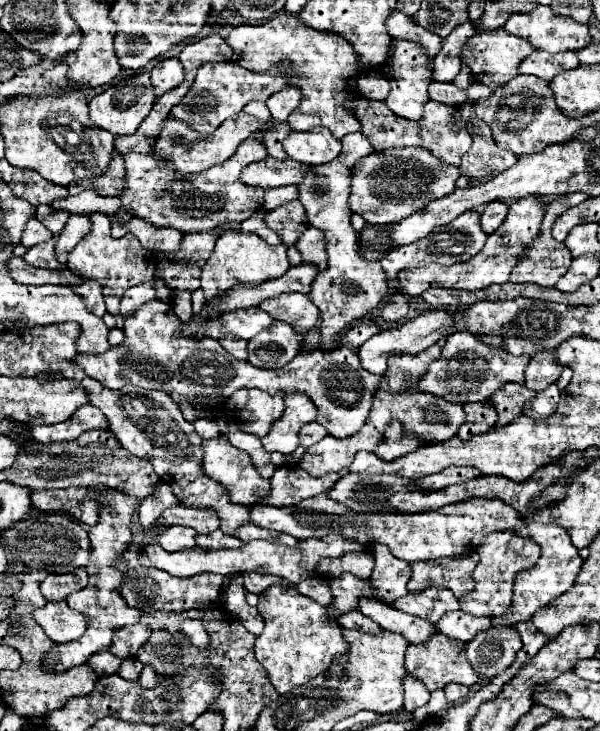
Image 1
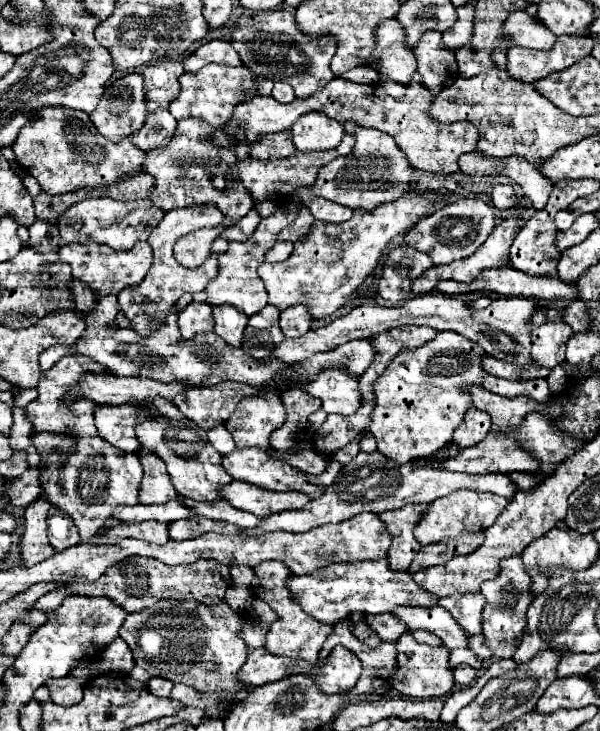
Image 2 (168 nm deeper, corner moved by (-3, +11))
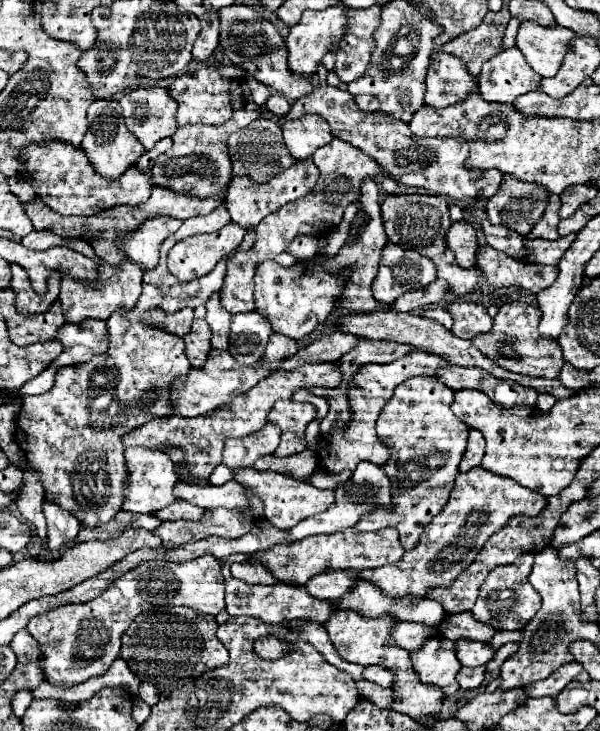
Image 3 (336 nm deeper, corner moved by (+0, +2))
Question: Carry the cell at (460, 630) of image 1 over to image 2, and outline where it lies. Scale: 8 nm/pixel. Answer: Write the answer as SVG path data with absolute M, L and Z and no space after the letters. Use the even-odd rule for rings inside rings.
M481 593L449 595L449 597L441 597L439 605L445 607L469 635L477 635L481 633L481 613L483 613L483 603L479 601L479 595Z

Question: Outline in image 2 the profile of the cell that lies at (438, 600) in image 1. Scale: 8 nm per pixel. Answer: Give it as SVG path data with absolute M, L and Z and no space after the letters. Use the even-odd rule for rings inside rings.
M385 557L373 561L357 561L349 565L329 565L305 577L291 575L287 581L287 589L305 613L325 625L335 625L355 611L377 615L391 613L395 607L431 607L437 603L437 597L421 589L413 581L411 573L393 571Z

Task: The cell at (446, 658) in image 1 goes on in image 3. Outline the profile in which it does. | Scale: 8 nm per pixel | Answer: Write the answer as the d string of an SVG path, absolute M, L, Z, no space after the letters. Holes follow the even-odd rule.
M500 630L500 632L494 634L494 638L490 640L488 646L494 646L494 650L498 650L500 646L504 646L508 642L520 642L520 640L522 640L522 634L518 630L516 632L504 632L504 630Z

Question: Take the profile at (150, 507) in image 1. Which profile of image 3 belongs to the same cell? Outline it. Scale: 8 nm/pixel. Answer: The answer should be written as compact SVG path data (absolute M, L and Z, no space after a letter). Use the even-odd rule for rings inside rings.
M128 448L124 452L126 464L128 464L128 482L130 488L124 496L122 510L128 512L138 512L138 514L152 514L156 510L162 510L170 506L174 498L174 484L176 484L176 474L174 474L174 464L170 456L166 456L160 450L142 450L142 448Z

